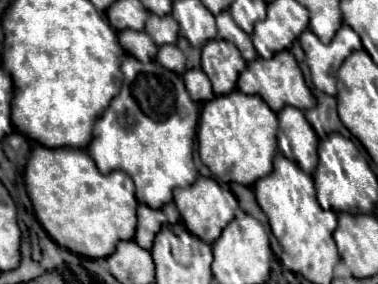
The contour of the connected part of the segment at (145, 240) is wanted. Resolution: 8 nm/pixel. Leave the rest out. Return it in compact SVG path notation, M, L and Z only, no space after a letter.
M140 205L138 207L138 229L136 229L134 241L144 249L152 249L154 237L160 231L164 221L166 221L166 217L162 211L150 209L148 205Z

